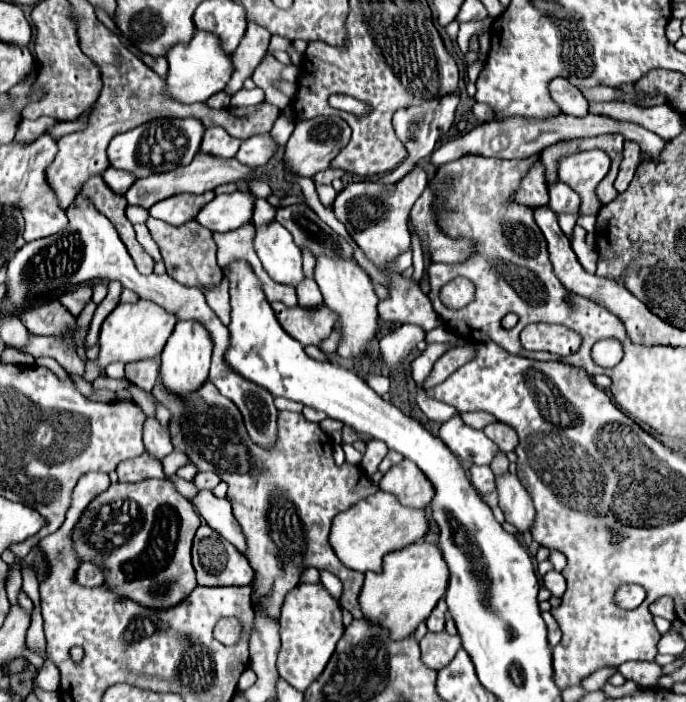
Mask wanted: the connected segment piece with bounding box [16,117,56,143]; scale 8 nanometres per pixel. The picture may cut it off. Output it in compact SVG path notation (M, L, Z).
M40 117L40 119L36 119L36 121L22 121L20 123L20 129L18 129L18 133L16 133L16 141L26 141L26 143L30 143L30 139L36 139L40 133L46 133L48 131L48 127L50 125L54 125L56 121L52 121L52 119L48 119L48 117Z

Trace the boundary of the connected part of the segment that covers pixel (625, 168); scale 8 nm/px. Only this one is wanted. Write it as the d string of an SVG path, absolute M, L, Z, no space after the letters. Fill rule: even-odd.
M624 141L624 159L622 159L622 165L620 165L620 173L616 177L616 191L626 191L626 187L630 185L634 173L636 173L636 167L638 167L638 143L634 141Z

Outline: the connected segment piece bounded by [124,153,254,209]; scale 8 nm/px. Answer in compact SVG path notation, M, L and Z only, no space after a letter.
M197 153L190 165L186 167L178 167L176 171L170 171L166 175L150 175L146 179L136 179L136 183L124 193L128 205L138 205L144 209L150 209L154 203L168 199L172 195L180 195L180 193L204 193L204 191L212 191L218 185L224 183L234 183L238 179L254 179L252 169L242 165L236 158L222 159L220 157L208 157L205 153Z

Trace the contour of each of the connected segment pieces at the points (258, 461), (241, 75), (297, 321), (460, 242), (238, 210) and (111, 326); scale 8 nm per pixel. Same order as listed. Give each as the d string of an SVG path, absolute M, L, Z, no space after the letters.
M210 381L204 383L204 387L200 391L190 395L190 399L178 399L174 395L168 395L166 391L162 391L160 385L156 385L154 393L158 393L158 391L160 391L160 395L154 395L154 397L172 411L170 435L172 435L174 449L186 453L190 457L190 461L200 471L218 473L220 479L228 485L226 497L232 503L234 517L240 523L244 537L246 537L246 543L248 543L246 557L258 573L254 597L260 601L260 607L268 615L278 619L278 607L282 607L282 599L284 599L286 591L290 591L290 587L296 587L302 569L304 567L318 567L318 569L326 569L326 571L334 573L342 581L342 587L344 587L342 597L340 597L342 609L350 611L352 619L362 619L362 613L358 611L358 591L362 589L364 575L358 571L346 569L338 561L338 557L334 555L334 551L328 543L332 519L340 511L346 511L348 507L352 507L360 499L366 499L368 495L378 491L376 485L372 487L372 483L368 483L364 479L362 469L358 475L356 465L344 463L342 467L338 467L332 459L332 439L326 433L322 433L318 423L304 419L302 413L279 411L278 443L272 449L262 449L250 439L238 407L230 399L226 399Z
M248 23L246 35L240 41L238 49L230 55L232 61L232 77L226 83L224 91L226 93L236 93L242 89L242 83L252 77L252 71L256 69L256 65L264 59L266 49L268 49L268 41L270 41L270 33L256 25L256 23Z
M272 303L272 309L282 329L302 345L318 345L320 339L326 339L326 335L330 335L330 329L338 321L338 313L326 305L306 309L300 305L286 307L284 303Z
M430 187L420 195L420 199L414 203L410 211L410 223L414 227L414 233L420 237L422 253L430 261L442 261L442 263L460 263L470 255L472 243L466 239L450 239L440 233L436 225L436 211L430 205L434 201L434 193Z
M234 191L230 195L216 195L194 217L202 227L210 231L234 231L252 219L254 195L250 191Z
M140 299L138 303L130 305L130 303L120 303L102 323L100 329L100 355L96 363L86 363L88 367L92 367L90 377L98 377L100 369L110 365L112 361L120 361L120 363L132 363L132 361L142 361L142 359L150 359L162 353L168 337L172 335L176 325L176 317L170 315L166 309L156 307L156 303L150 303L146 299Z

